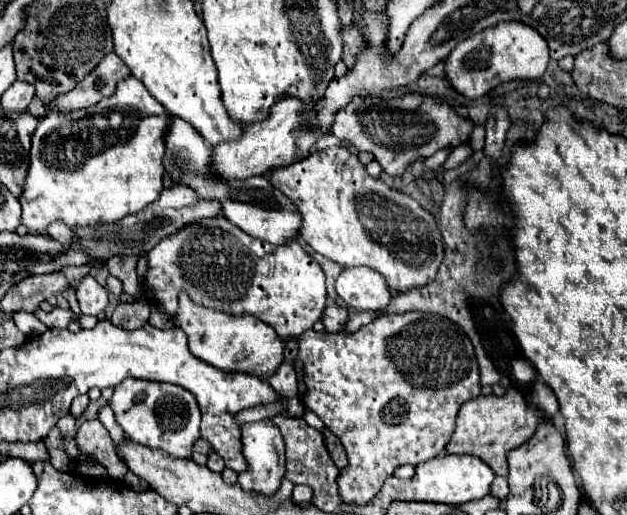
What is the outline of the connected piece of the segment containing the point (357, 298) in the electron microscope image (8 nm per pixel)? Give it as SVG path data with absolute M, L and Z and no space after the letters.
M345 267L335 281L335 291L353 311L383 311L391 301L385 279L365 267Z

